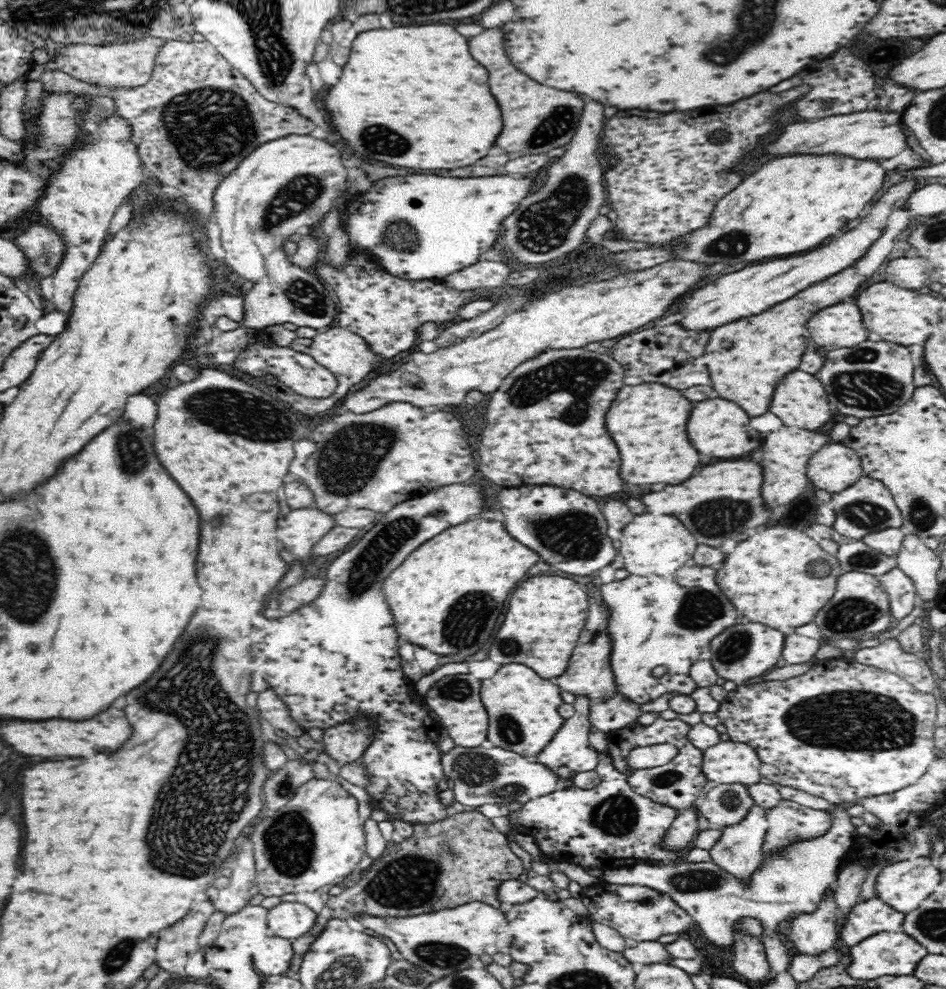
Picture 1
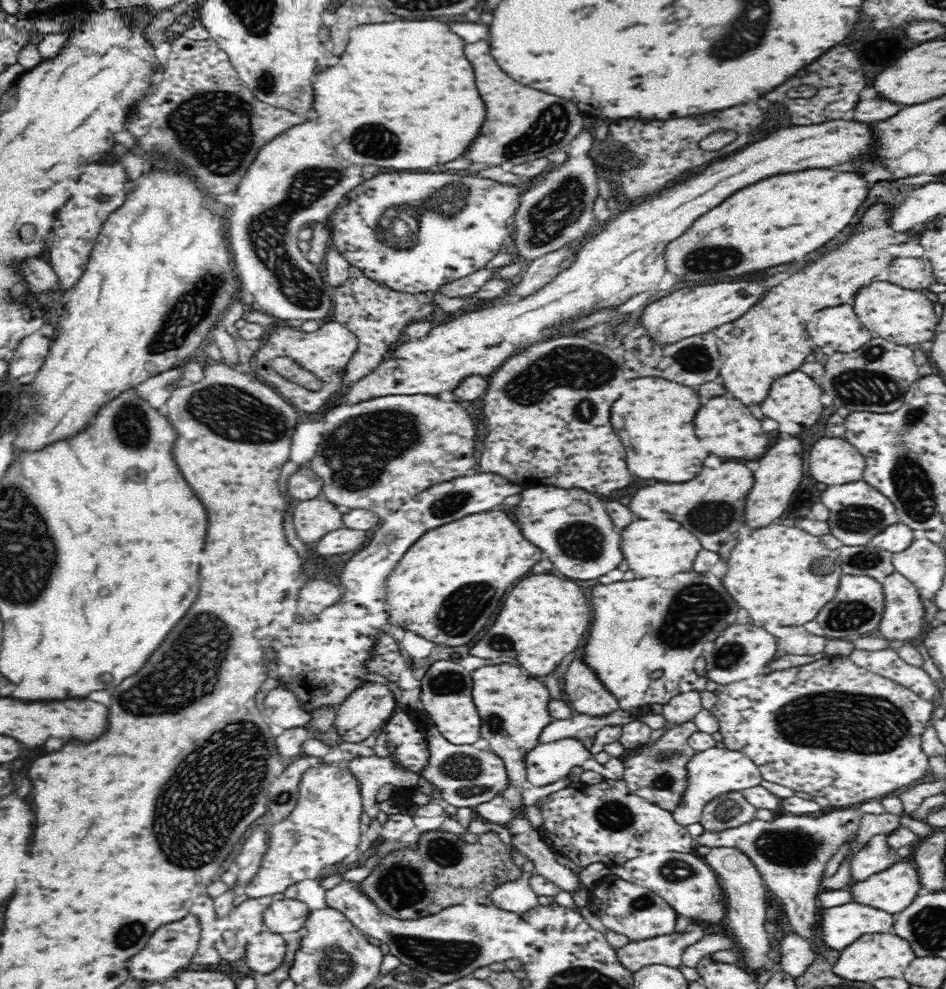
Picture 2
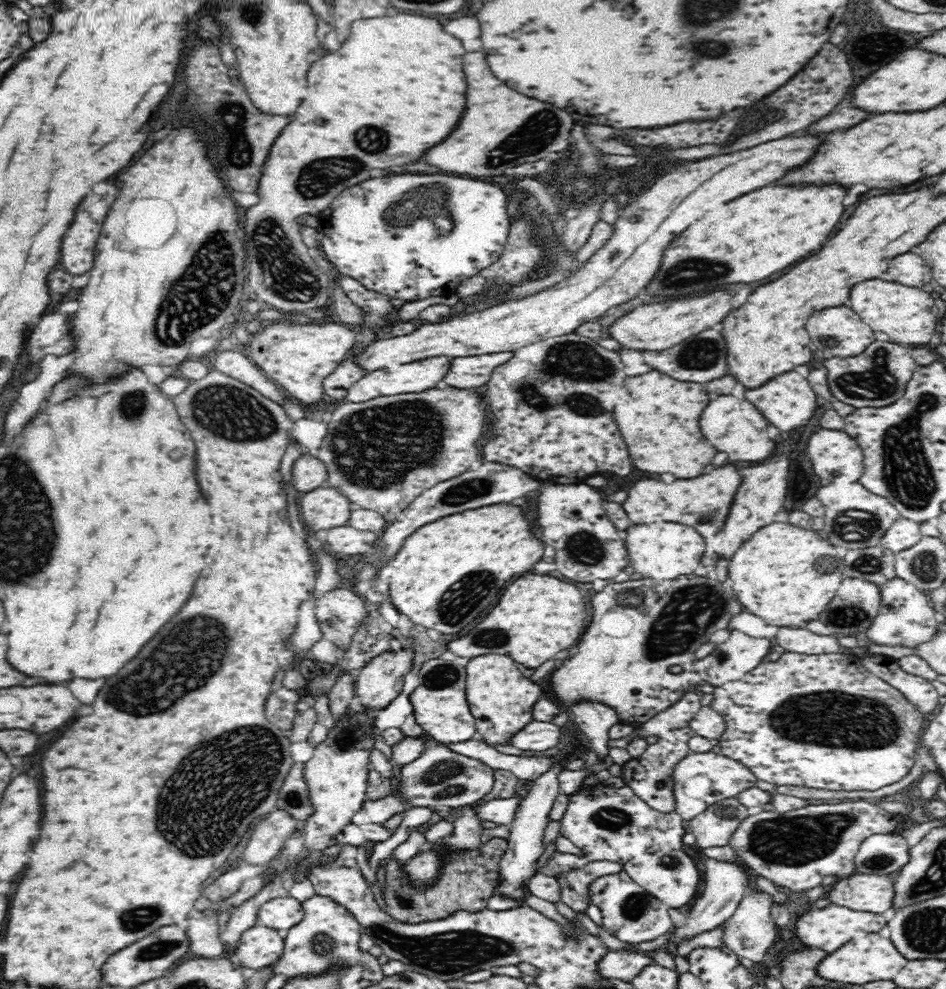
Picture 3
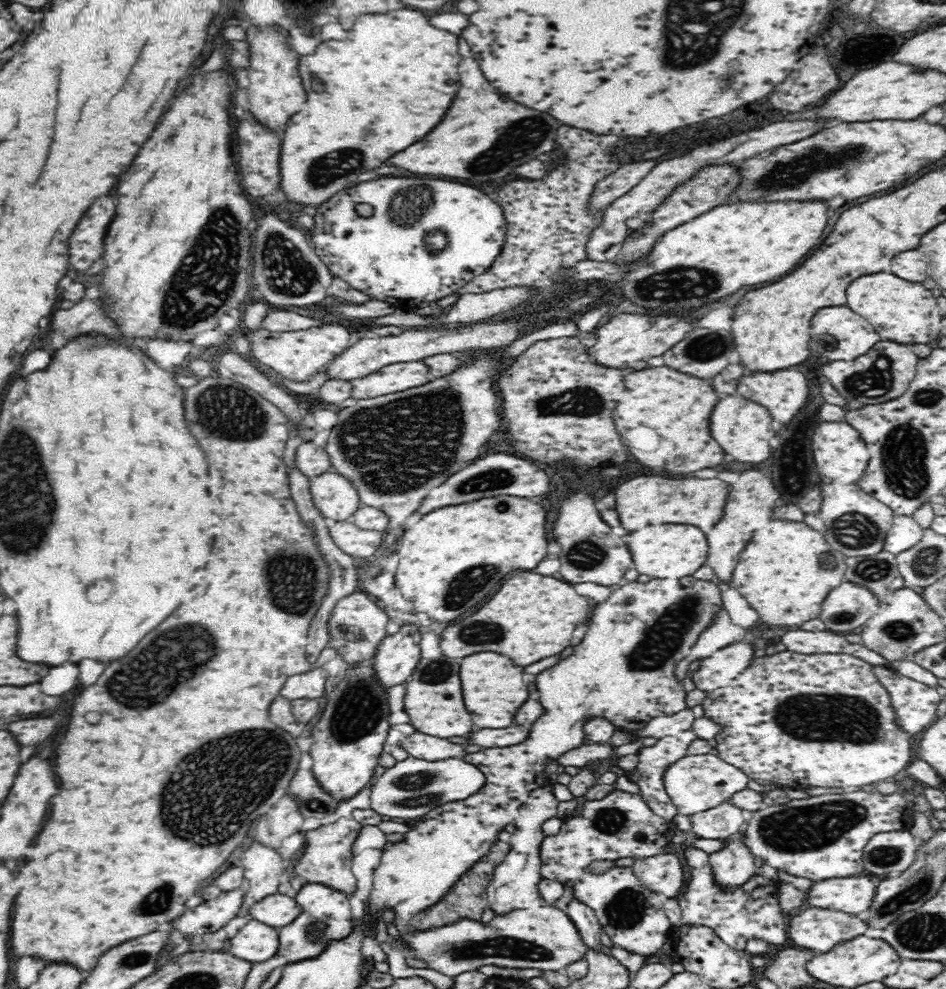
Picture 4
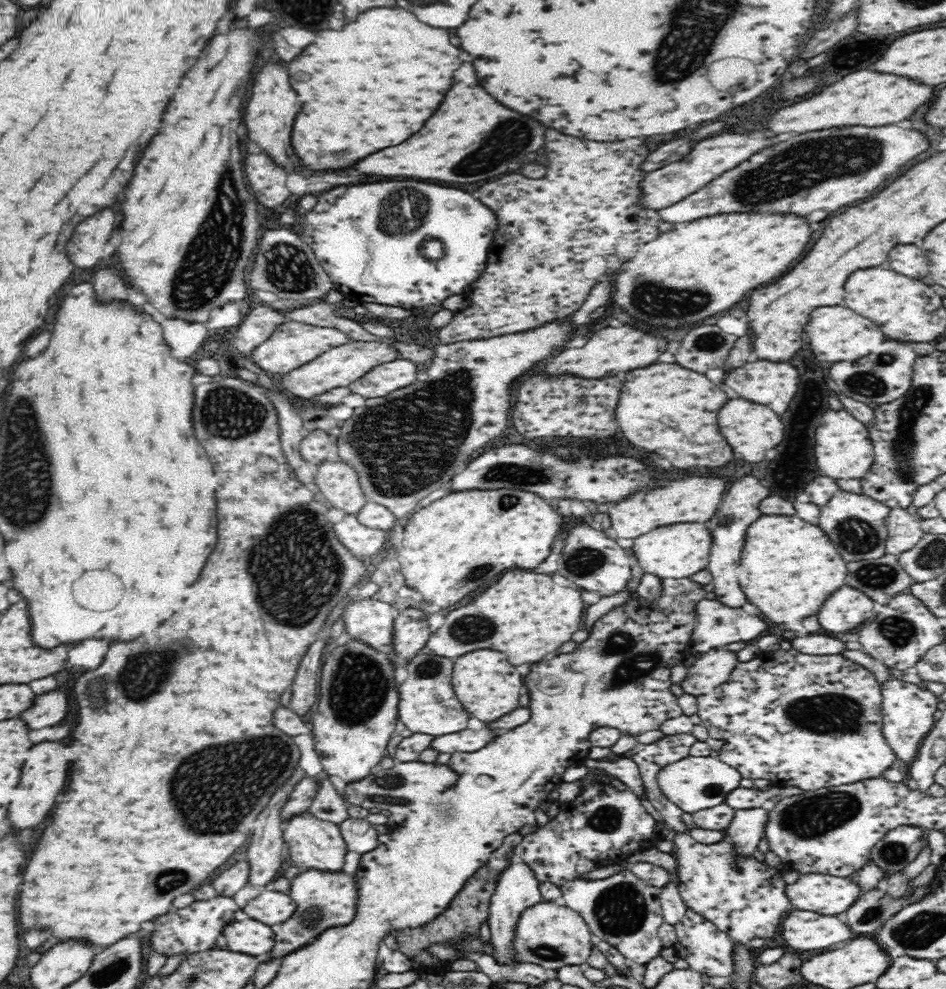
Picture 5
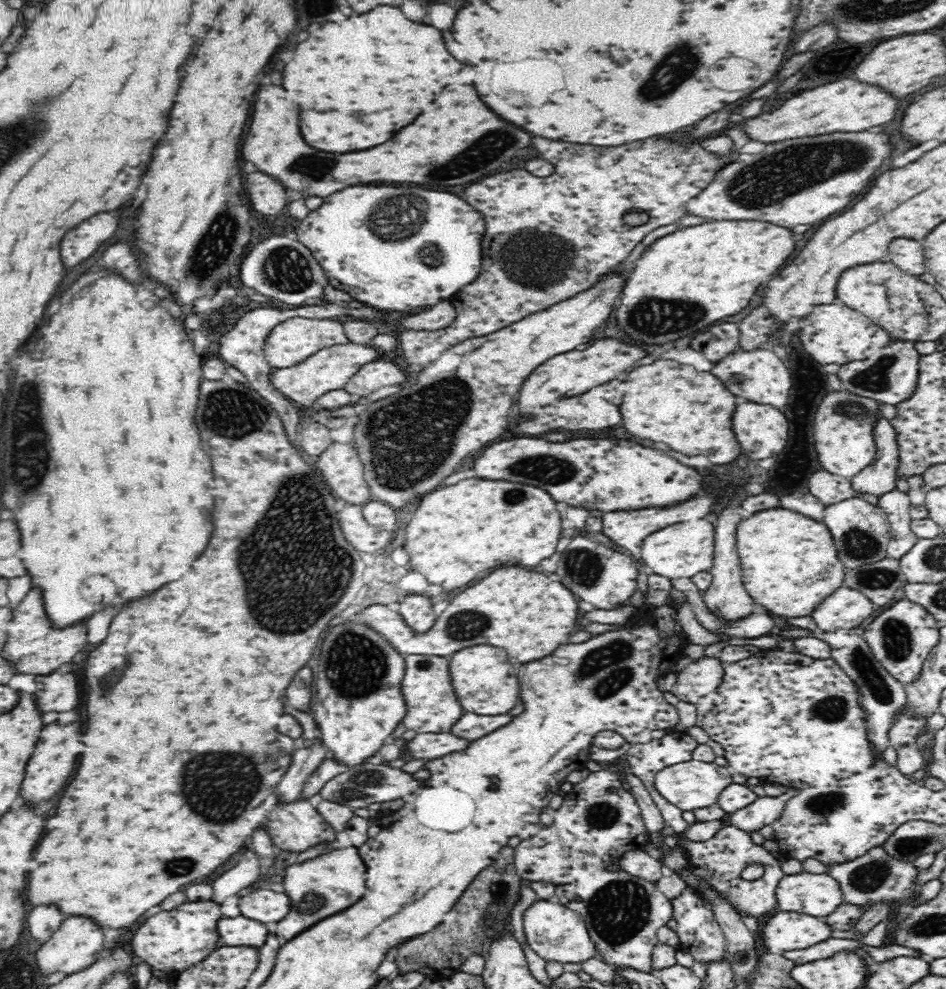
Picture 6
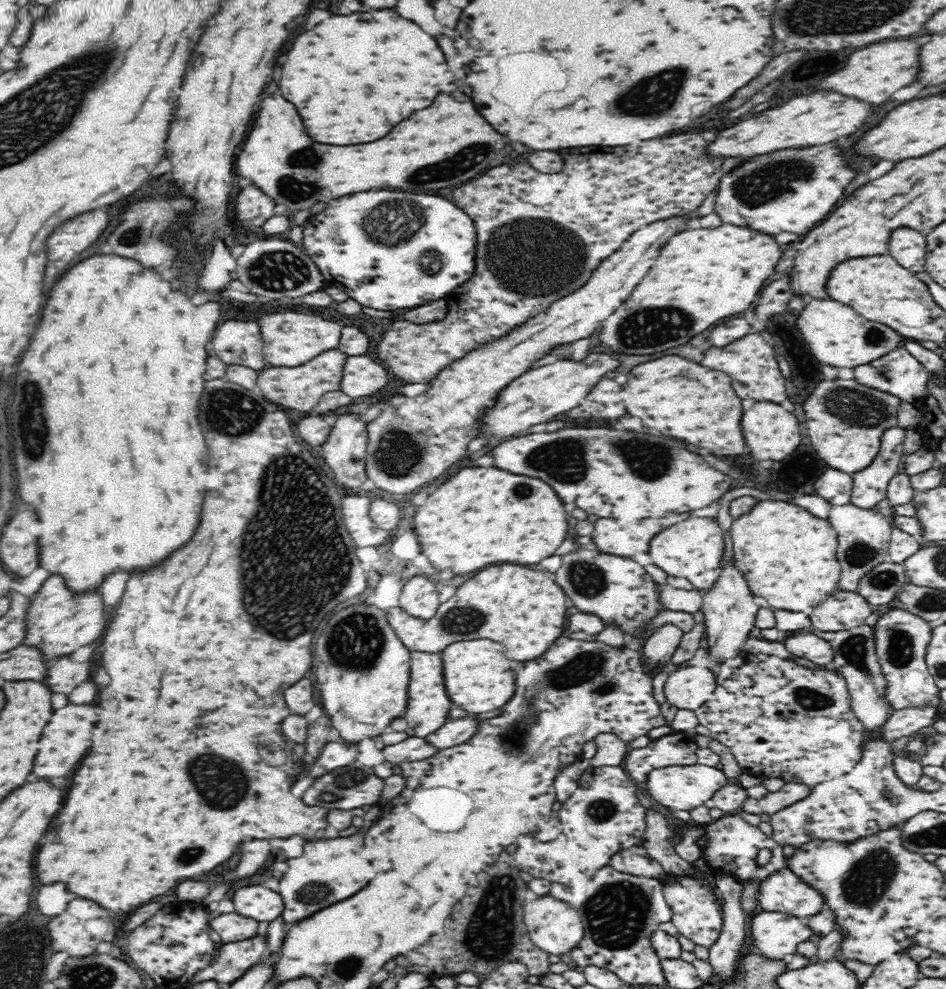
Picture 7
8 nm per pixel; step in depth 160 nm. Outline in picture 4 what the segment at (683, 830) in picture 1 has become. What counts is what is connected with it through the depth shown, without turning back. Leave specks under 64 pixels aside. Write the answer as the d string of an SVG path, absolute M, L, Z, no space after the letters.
M710 752L688 755L671 764L664 772L663 784L678 813L690 817L728 801L736 792L747 788L748 780L745 772Z

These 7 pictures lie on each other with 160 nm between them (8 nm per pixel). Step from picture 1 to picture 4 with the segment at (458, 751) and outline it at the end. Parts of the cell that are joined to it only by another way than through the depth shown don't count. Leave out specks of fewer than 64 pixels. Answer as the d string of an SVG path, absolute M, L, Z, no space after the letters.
M408 757L398 761L376 780L376 784L364 790L367 806L381 816L400 818L403 822L418 820L428 815L434 808L444 804L465 800L486 783L483 772L473 764L457 758L446 758L430 762L420 758Z

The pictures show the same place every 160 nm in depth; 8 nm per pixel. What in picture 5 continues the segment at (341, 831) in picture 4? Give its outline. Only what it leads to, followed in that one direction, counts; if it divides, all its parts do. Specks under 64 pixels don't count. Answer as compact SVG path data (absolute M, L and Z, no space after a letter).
M309 811L292 816L285 823L282 836L286 847L290 849L289 858L291 859L292 865L296 865L300 870L308 868L317 868L318 870L330 872L342 870L347 845L343 840L339 825L320 820L314 817Z

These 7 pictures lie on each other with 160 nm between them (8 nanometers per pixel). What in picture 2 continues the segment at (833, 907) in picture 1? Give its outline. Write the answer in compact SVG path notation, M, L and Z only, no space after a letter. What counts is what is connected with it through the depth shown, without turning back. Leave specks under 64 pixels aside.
M832 807L830 812L818 815L792 815L777 813L773 820L752 820L736 828L708 833L694 838L696 846L736 848L742 852L762 877L762 882L782 902L790 926L800 936L812 940L816 936L816 896L828 861L847 841L855 838L866 813L854 807Z

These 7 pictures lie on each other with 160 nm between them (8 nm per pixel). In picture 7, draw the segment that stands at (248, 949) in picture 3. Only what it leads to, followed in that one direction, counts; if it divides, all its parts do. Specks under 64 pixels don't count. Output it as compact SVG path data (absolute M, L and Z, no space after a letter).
M220 914L218 918L214 918L209 926L212 930L216 930L220 935L221 941L224 943L236 942L244 940L257 934L258 922L244 918L240 914Z

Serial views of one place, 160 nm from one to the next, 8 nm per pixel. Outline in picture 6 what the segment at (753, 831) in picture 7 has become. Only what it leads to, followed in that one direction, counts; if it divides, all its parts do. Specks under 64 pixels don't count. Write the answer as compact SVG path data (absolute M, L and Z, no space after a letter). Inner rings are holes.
M726 822L711 840L704 843L694 842L689 845L680 845L679 848L686 854L693 874L701 876L710 886L725 896L741 916L767 917L778 910L774 892L784 876L782 867L780 867L781 860L766 850L763 844L755 844L750 833L743 828L736 828L733 824ZM754 862L764 864L763 877L757 880L746 880L740 877L740 872Z

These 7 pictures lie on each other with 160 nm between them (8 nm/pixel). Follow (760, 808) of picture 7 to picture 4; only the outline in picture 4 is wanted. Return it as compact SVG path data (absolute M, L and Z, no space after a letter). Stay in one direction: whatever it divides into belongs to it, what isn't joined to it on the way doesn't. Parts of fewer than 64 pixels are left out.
M744 827L738 830L738 832L734 832L732 838L726 841L724 848L719 852L713 853L709 859L717 883L721 884L721 886L740 886L740 884L744 884L752 874L757 874L756 870L758 868L754 865L754 862L756 862L754 854L750 852L748 845L746 845Z

